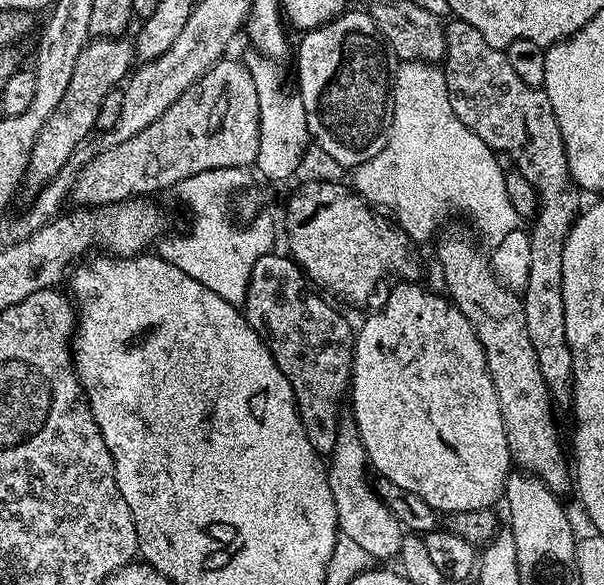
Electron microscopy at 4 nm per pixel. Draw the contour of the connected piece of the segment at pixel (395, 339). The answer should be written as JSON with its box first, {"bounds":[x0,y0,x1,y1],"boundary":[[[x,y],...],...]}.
{"bounds":[350,283,514,515],"boundary":[[[396,283],[384,309],[370,314],[365,319],[364,326],[361,329],[359,326],[358,332],[355,334],[350,374],[350,401],[352,397],[352,413],[356,416],[355,432],[359,433],[362,439],[369,466],[379,476],[420,496],[440,515],[458,511],[492,509],[495,501],[499,502],[505,496],[505,485],[514,462],[508,450],[508,440],[504,434],[498,395],[494,391],[494,383],[490,379],[490,371],[486,367],[486,355],[482,351],[482,343],[478,343],[478,335],[474,335],[474,327],[470,327],[470,323],[466,323],[466,315],[462,315],[462,311],[458,311],[458,307],[453,305],[447,296],[439,297],[438,294],[431,293],[430,290],[423,289],[422,286],[416,284],[420,283]]]}

